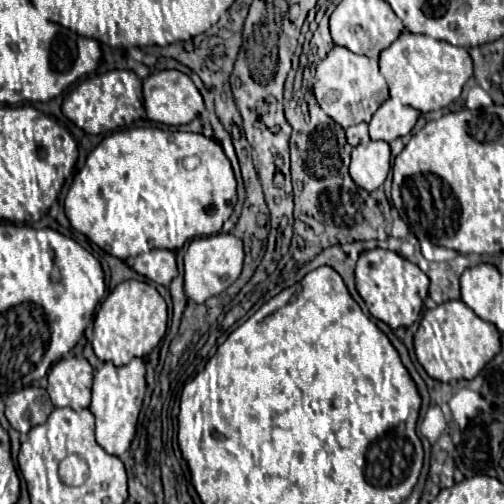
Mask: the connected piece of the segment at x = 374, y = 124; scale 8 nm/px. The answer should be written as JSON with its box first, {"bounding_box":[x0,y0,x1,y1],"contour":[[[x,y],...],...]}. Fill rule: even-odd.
{"bounding_box":[370,98,420,142],"contour":[[[388,98],[370,120],[370,138],[392,142],[400,136],[406,136],[414,128],[418,116],[420,112],[416,112],[414,108],[396,104]]]}

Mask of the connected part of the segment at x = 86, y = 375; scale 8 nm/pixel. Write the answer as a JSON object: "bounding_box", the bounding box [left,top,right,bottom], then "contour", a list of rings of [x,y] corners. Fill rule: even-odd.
{"bounding_box":[48,356,92,410],"contour":[[[66,356],[58,360],[48,372],[48,394],[56,408],[68,406],[72,410],[84,410],[90,406],[92,390],[92,366],[84,358]]]}

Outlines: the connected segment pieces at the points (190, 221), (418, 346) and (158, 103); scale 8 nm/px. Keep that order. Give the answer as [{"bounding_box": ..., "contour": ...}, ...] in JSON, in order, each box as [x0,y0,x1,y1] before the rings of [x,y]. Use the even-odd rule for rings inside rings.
[{"bounding_box":[66,128,236,260],"contour":[[[162,128],[120,130],[106,136],[88,156],[86,166],[77,173],[66,194],[66,216],[74,230],[82,232],[104,252],[114,254],[120,260],[140,252],[144,242],[150,248],[180,250],[186,240],[218,234],[236,204],[236,178],[230,160],[216,140],[202,134]],[[188,158],[196,158],[192,168],[186,166]]]},{"bounding_box":[414,300,500,382],"contour":[[[448,300],[426,310],[414,334],[414,350],[430,378],[438,382],[472,380],[496,354],[500,354],[500,332],[494,324],[478,318],[462,300]]]},{"bounding_box":[142,70,204,126],"contour":[[[178,70],[154,72],[142,82],[142,86],[144,86],[146,116],[152,122],[160,122],[166,126],[184,126],[184,124],[192,122],[196,116],[200,116],[200,112],[204,110],[204,102],[202,102],[198,88],[186,74],[182,74]]]}]

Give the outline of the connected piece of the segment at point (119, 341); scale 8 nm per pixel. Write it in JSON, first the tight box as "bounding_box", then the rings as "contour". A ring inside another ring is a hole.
{"bounding_box":[92,280,168,366],"contour":[[[126,280],[118,284],[98,308],[94,320],[92,348],[100,360],[124,366],[132,358],[148,356],[164,338],[166,324],[168,324],[166,302],[158,294],[158,290],[148,282]]]}

